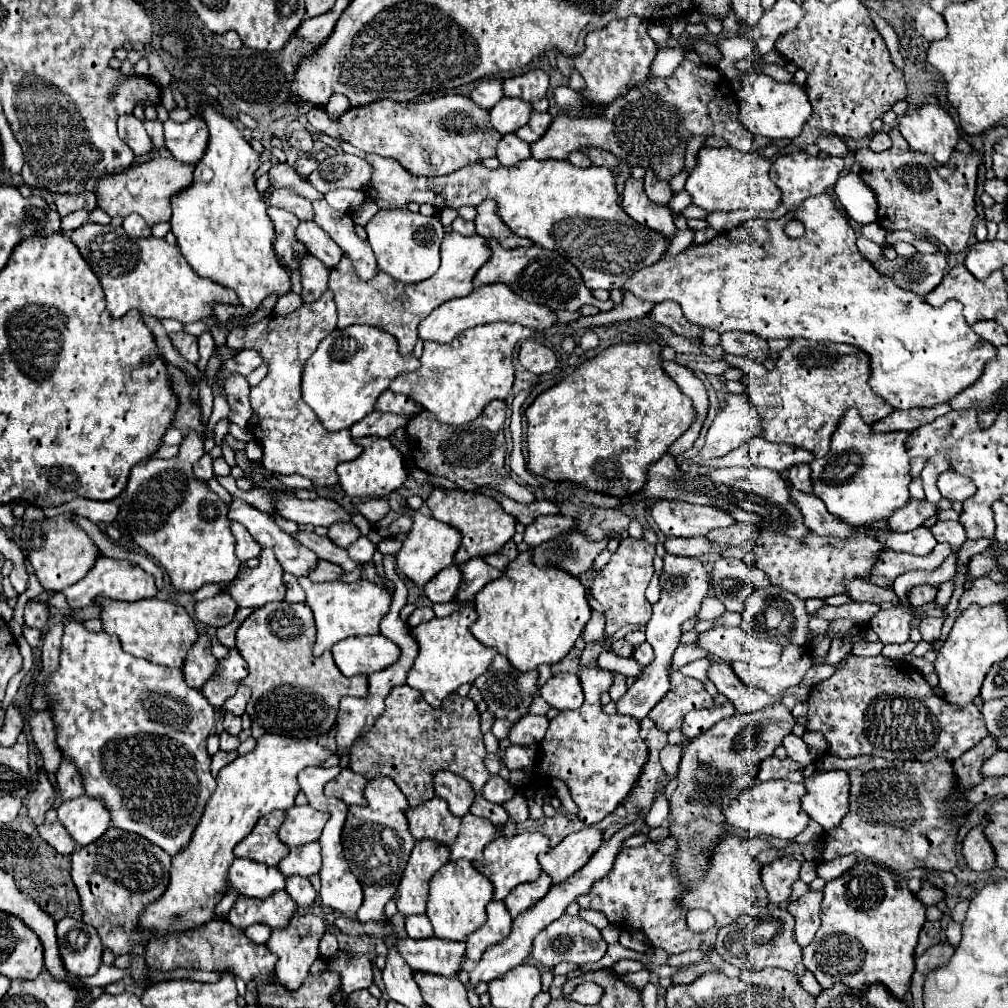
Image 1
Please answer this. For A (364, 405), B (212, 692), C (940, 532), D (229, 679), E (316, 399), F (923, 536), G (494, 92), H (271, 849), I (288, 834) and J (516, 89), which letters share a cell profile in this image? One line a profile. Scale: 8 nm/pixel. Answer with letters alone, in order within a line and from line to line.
A E
B D
C
F
G
H
I
J

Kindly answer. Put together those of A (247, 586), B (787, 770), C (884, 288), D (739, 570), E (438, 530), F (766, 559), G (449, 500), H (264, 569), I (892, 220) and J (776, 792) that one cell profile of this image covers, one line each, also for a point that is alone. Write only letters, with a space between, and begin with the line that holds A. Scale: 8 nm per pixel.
A H
B
C
D
E
F
G
I
J

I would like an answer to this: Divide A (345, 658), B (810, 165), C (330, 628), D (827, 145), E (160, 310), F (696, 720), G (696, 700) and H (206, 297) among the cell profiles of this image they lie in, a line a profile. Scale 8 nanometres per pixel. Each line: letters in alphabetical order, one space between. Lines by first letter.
A
B
C
D
E H
F
G

